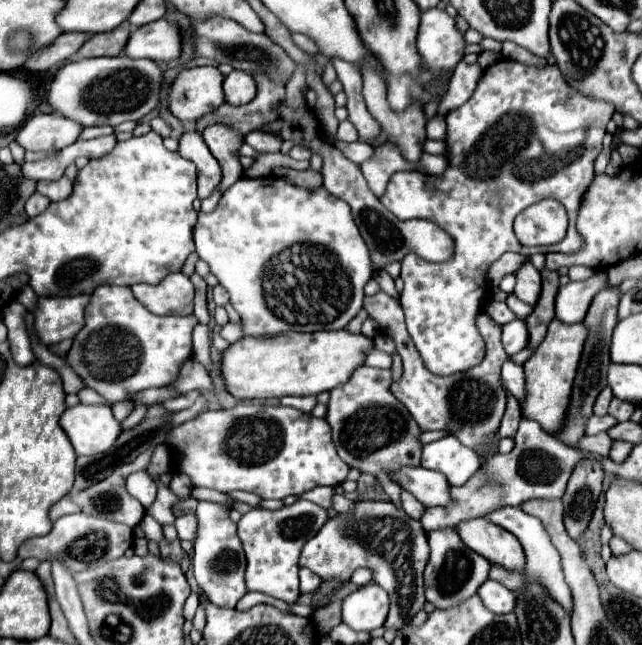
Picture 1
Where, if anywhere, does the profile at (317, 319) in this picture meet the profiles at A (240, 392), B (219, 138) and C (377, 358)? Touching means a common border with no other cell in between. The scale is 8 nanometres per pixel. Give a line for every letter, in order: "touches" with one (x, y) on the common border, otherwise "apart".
A: touches (294, 331)
B: touches (233, 183)
C: apart

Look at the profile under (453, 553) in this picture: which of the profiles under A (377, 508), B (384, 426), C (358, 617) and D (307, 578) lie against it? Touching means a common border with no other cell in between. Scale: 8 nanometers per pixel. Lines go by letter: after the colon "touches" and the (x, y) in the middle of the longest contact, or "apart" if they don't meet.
A: touches (425, 566)
B: apart
C: apart
D: apart

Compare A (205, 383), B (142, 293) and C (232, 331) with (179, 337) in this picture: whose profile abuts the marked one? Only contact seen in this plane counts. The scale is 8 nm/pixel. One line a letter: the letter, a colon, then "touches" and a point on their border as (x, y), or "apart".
A: touches (179, 370)
B: touches (154, 312)
C: apart

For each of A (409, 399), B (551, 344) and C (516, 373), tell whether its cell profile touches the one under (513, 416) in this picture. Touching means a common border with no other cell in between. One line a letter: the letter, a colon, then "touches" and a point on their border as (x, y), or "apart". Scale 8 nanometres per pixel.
A: touches (503, 414)
B: touches (519, 409)
C: touches (513, 395)

